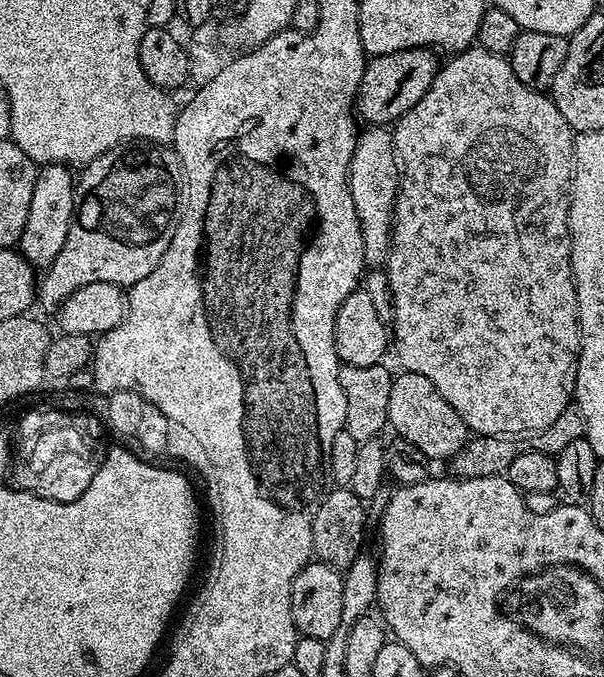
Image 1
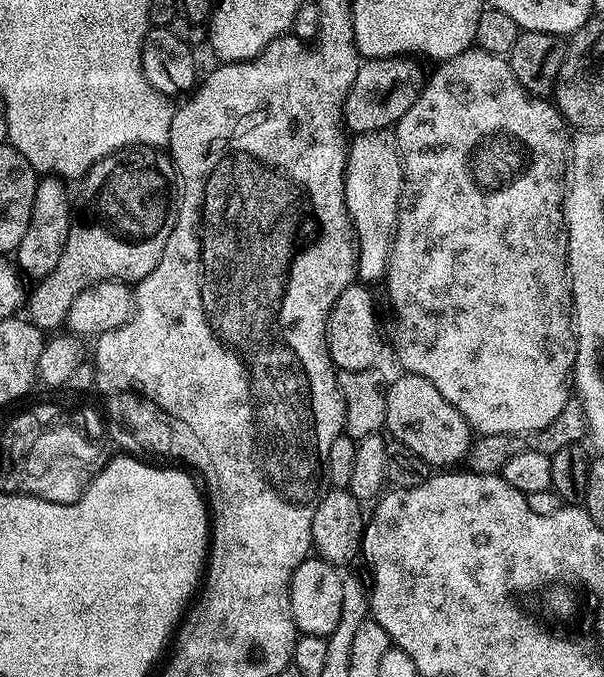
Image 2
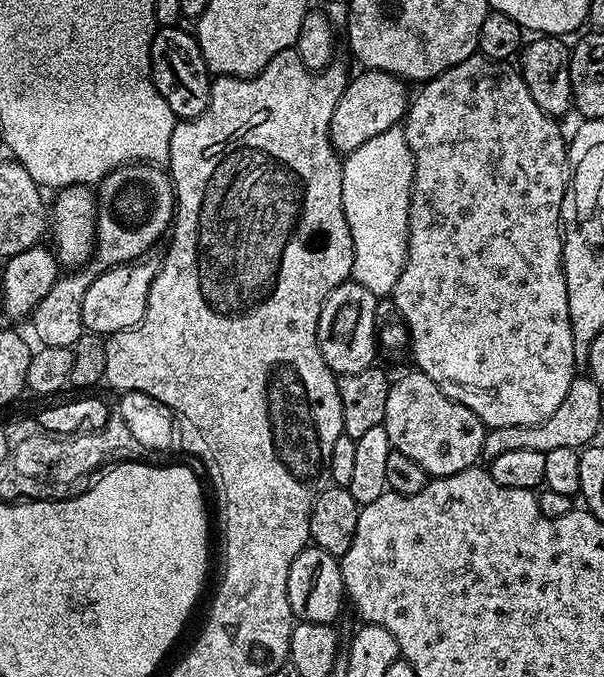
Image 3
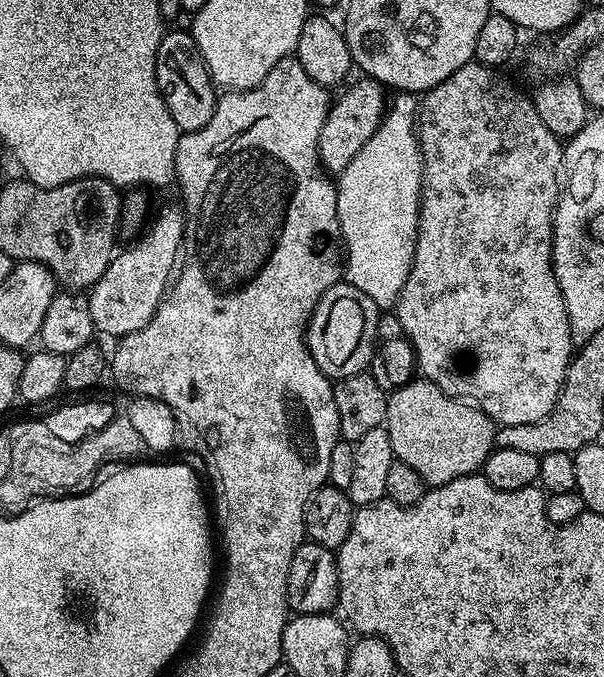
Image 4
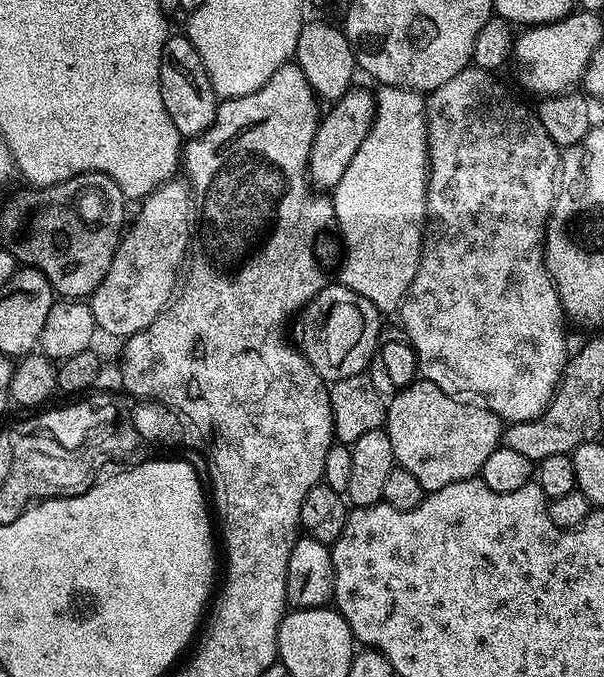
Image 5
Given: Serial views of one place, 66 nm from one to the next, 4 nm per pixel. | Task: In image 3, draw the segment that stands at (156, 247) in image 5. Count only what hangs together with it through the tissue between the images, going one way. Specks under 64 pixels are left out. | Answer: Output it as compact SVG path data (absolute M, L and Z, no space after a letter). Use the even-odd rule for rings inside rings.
M148 262L120 264L97 275L96 281L84 291L84 297L80 299L80 322L87 331L97 334L124 332L142 322L157 269L155 263L144 263Z

